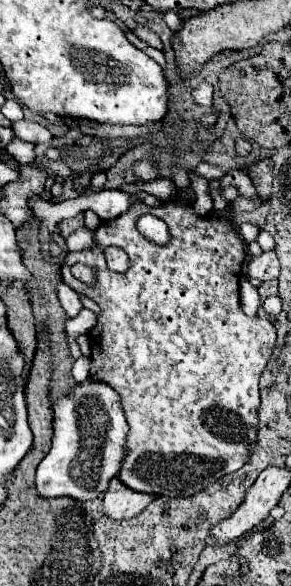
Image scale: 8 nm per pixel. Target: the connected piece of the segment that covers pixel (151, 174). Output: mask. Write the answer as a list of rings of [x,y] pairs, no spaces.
[[[143,160],[143,162],[137,162],[135,166],[133,166],[133,172],[139,176],[139,180],[143,180],[143,182],[149,182],[149,180],[155,180],[157,178],[157,168],[151,164],[151,162],[147,162],[147,160]]]

